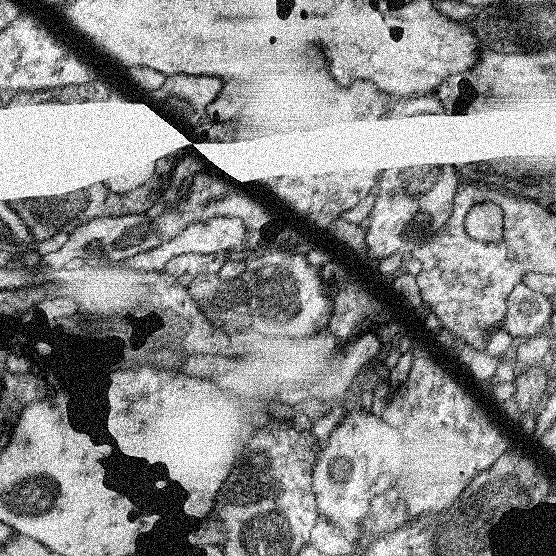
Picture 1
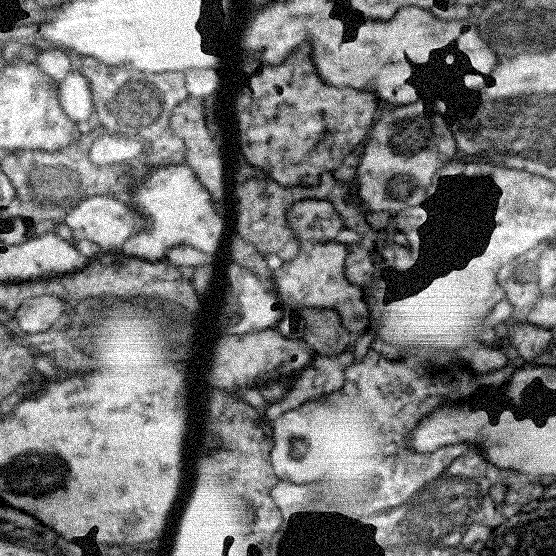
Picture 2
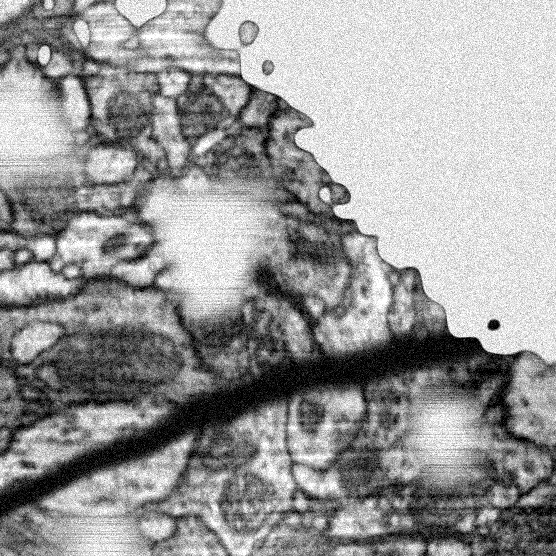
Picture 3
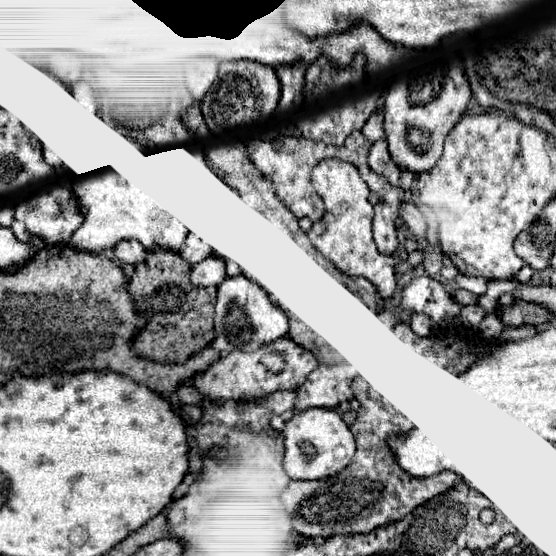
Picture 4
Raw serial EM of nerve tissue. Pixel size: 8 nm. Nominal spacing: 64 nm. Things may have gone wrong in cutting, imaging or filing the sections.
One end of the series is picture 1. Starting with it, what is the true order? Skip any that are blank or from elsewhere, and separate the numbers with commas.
1, 3, 2, 4

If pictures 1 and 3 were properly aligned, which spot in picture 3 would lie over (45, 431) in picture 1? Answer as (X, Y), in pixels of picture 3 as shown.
(47, 447)

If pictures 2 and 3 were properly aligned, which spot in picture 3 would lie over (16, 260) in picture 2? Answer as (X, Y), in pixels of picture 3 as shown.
(6, 285)

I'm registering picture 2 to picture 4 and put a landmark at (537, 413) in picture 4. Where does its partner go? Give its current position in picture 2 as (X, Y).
(500, 449)

